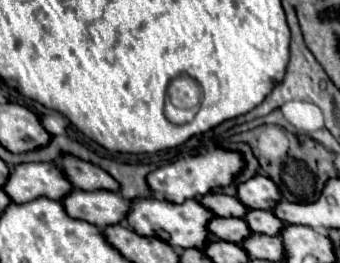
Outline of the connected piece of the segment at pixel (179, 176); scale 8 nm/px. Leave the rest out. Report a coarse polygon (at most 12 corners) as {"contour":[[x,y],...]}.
{"contour":[[216,149],[148,173],[146,183],[184,203],[230,185],[238,153]]}

